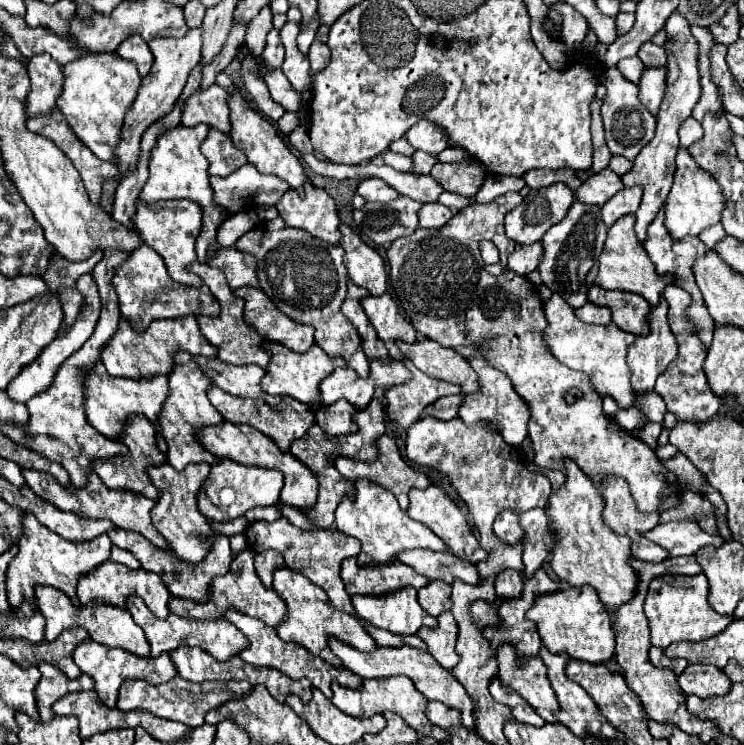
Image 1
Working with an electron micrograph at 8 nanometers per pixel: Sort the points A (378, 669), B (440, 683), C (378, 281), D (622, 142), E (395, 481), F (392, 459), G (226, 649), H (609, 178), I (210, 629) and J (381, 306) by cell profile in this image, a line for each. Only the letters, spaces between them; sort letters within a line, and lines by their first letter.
A B
C
D
E F
G I
H
J

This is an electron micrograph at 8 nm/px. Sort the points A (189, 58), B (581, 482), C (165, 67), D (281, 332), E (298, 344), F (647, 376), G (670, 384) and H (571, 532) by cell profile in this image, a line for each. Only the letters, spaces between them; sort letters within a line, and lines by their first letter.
A C
B H
D E
F
G

